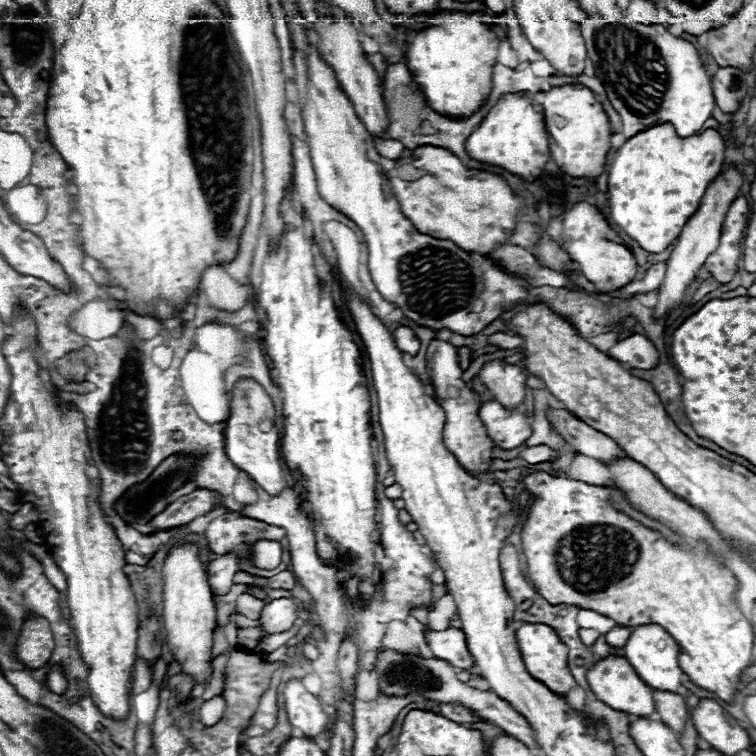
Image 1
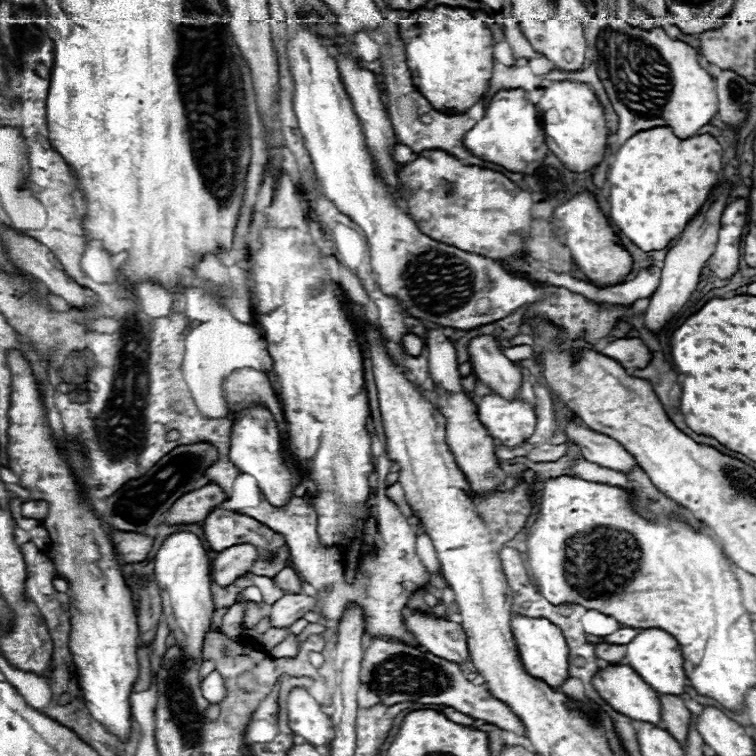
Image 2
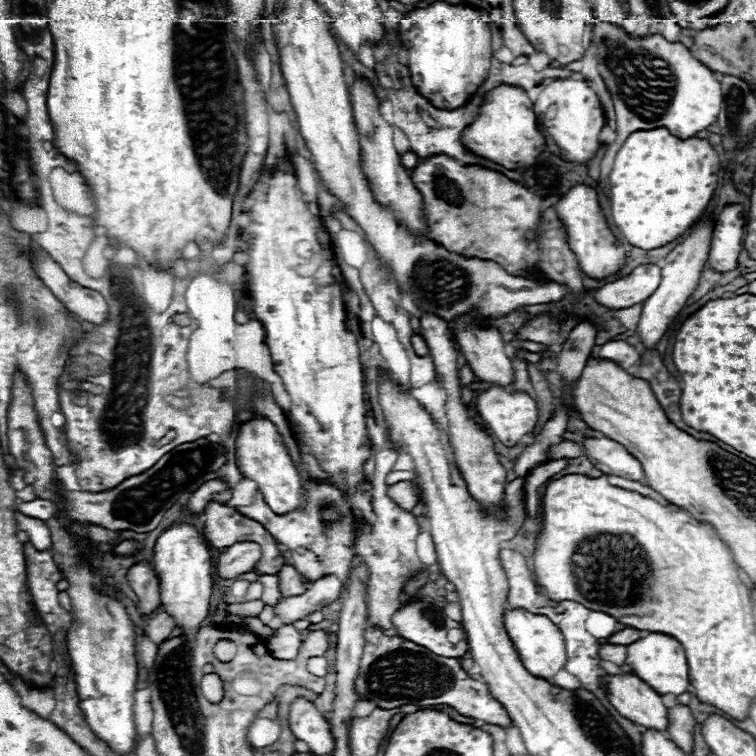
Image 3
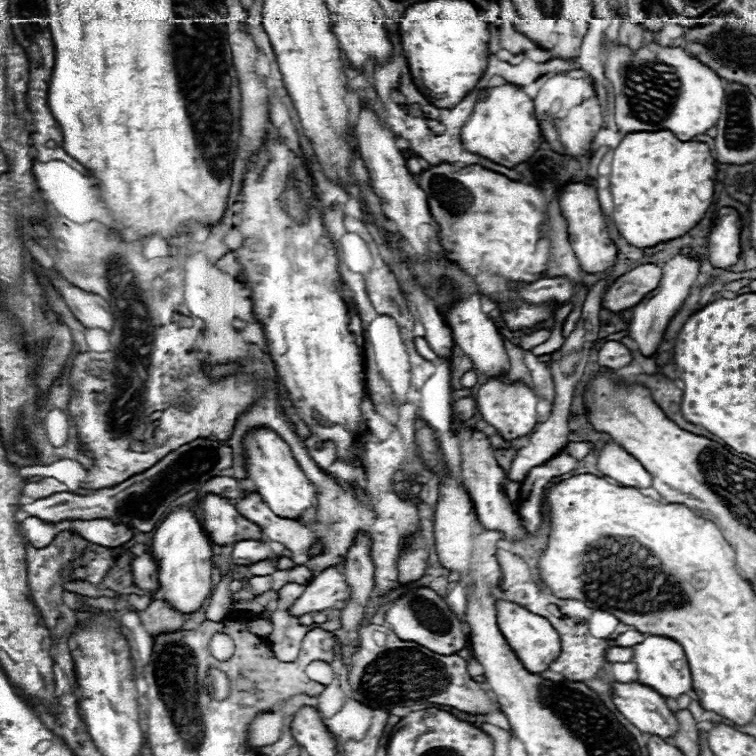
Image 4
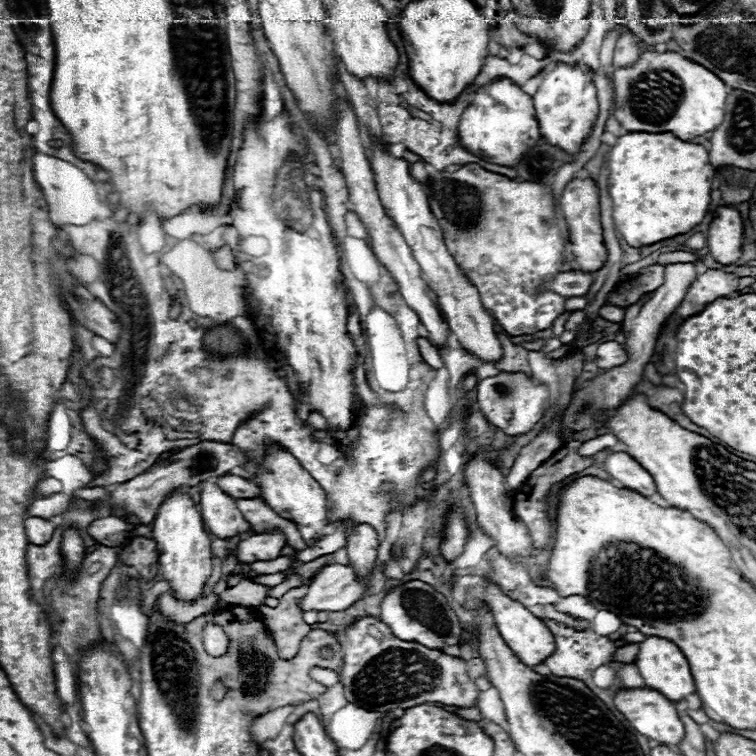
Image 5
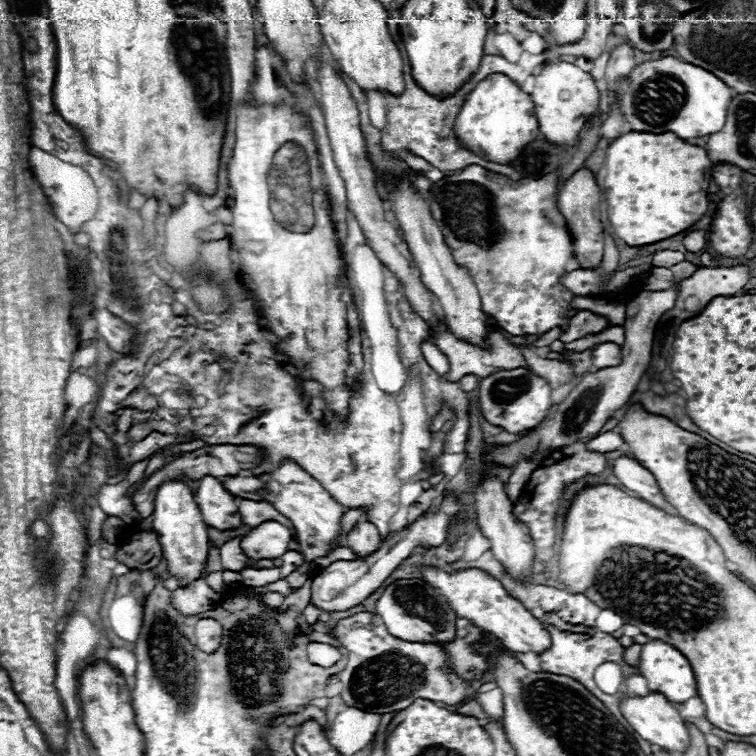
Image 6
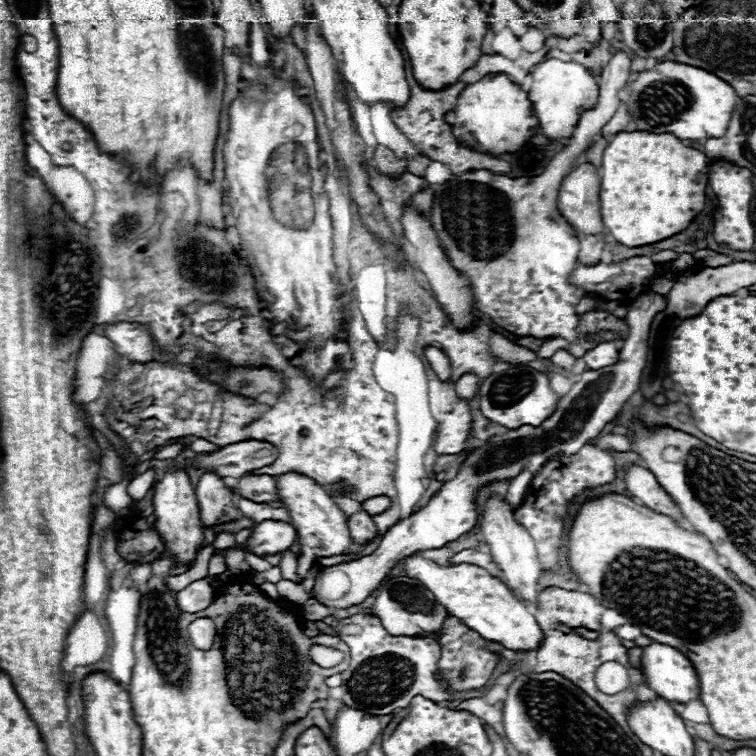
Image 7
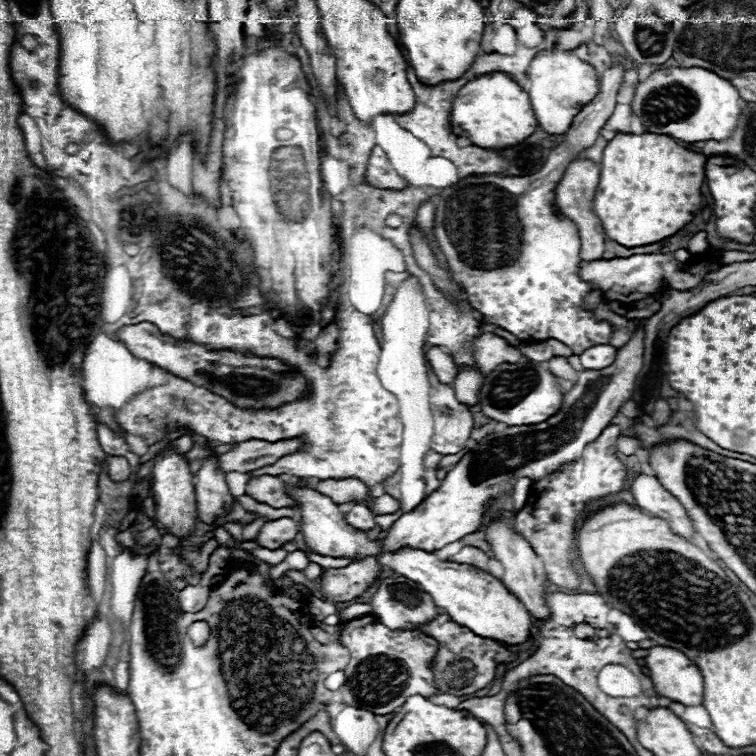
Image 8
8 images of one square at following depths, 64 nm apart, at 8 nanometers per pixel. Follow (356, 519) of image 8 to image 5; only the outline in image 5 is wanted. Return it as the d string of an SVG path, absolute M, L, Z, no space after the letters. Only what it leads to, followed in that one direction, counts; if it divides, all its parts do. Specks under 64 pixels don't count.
M358 524L348 536L346 552L350 558L350 564L356 568L358 576L364 578L376 562L378 556L378 536L372 526L368 524Z

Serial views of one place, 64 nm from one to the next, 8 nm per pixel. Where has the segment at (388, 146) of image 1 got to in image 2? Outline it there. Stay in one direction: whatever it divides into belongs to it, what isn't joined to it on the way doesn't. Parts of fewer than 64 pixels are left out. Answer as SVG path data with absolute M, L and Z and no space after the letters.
M396 146L396 150L394 150L394 160L400 162L400 164L408 164L416 158L418 158L418 154L412 152L408 146Z

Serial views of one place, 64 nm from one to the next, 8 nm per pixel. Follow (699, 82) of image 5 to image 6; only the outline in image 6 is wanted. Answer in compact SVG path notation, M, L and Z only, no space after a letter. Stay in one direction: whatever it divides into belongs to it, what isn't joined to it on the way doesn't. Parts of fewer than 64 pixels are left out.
M672 56L636 66L630 76L620 82L620 92L618 104L632 130L652 134L674 132L682 140L720 132L726 124L728 106L734 98L734 90L718 76Z

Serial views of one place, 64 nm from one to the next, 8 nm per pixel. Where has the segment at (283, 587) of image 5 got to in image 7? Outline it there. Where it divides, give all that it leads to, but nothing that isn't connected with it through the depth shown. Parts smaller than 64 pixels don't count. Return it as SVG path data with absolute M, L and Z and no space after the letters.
M296 472L280 474L276 480L278 480L280 500L290 510L292 524L298 530L298 544L300 544L298 574L300 574L300 578L304 578L304 574L316 562L316 558L340 556L340 554L352 552L354 540L350 536L350 528L348 528L348 522L346 522L346 514L338 508L338 504L334 502L334 498L330 494L326 494L308 476L300 476Z

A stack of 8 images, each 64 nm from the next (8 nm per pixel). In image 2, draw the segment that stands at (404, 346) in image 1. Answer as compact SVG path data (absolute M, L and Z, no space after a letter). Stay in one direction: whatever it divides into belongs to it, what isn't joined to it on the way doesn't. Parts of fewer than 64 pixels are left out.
M406 334L406 336L404 336L404 350L406 350L408 354L418 356L418 354L422 352L422 348L424 348L424 342L422 342L420 336L416 336L416 334Z

